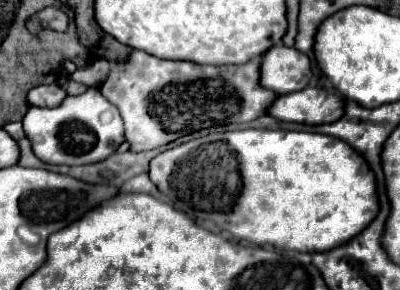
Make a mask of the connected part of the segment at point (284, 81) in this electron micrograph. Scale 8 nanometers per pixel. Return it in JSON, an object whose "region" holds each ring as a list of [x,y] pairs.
{"region":[[[283,43],[271,47],[261,63],[261,85],[277,91],[277,95],[305,89],[311,77],[313,71],[309,57],[295,47],[285,47]]]}

